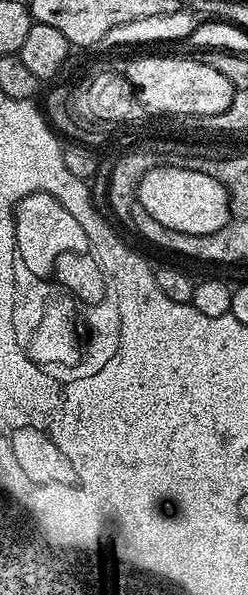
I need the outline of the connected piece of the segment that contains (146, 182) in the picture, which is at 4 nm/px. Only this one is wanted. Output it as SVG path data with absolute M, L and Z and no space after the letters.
M155 164L141 176L140 182L144 187L144 201L147 206L153 209L160 220L165 220L167 226L188 228L194 235L200 235L217 232L231 219L231 197L227 193L226 185L203 171L193 171L180 164Z

